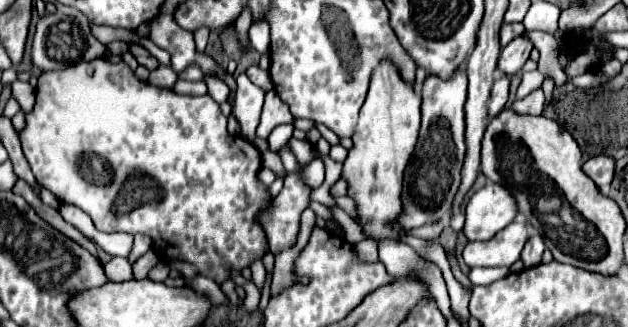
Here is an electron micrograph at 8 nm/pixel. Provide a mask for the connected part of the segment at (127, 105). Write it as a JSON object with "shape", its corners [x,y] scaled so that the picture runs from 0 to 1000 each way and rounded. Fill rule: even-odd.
{"shape":[[[164,177],[126,190],[62,232],[56,324],[40,349],[40,391],[30,404],[30,428],[59,557],[72,581],[100,624],[139,648],[161,709],[237,722],[244,734],[244,765],[250,765],[260,801],[298,801],[317,844],[355,869],[368,856],[371,826],[384,832],[396,820],[425,771],[425,722],[412,685],[412,661],[432,630],[435,599],[409,544],[416,465],[393,422],[361,404],[361,355],[349,343],[349,318],[333,287],[295,294],[269,269],[240,263],[237,251],[218,245],[199,190],[180,196]],[[212,538],[221,538],[221,550],[247,550],[247,593],[212,593],[212,636],[205,648],[189,648],[183,612],[196,560]]]}

